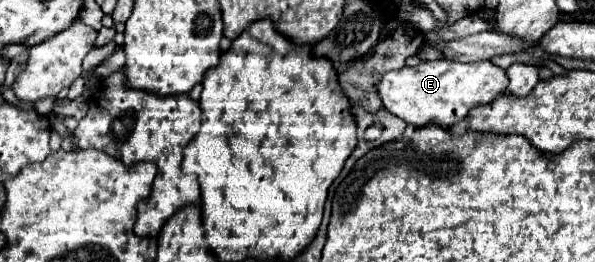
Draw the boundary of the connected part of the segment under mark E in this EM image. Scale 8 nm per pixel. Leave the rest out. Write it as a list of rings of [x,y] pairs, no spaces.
[[[439,58],[433,62],[421,62],[415,68],[405,66],[401,70],[391,70],[381,78],[377,88],[383,106],[407,124],[423,126],[433,122],[447,128],[461,122],[475,104],[487,104],[499,96],[499,92],[505,92],[507,70],[495,66],[491,60],[465,64],[459,60]]]

